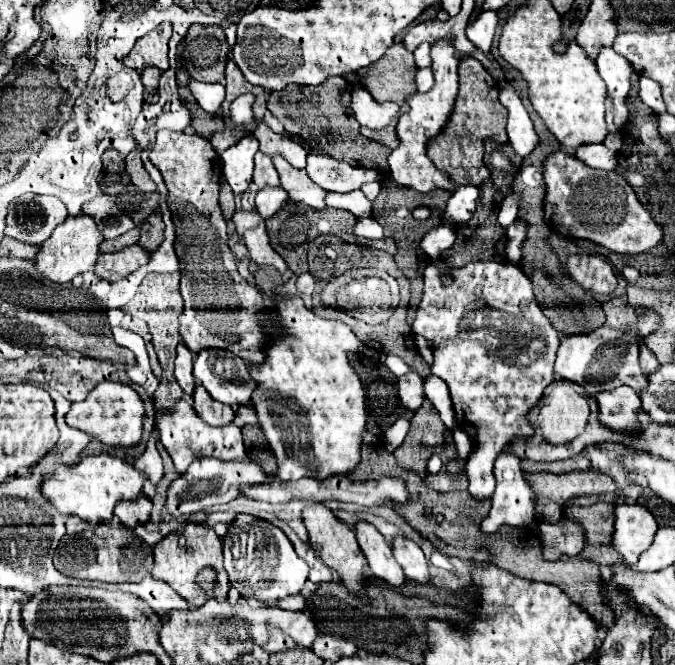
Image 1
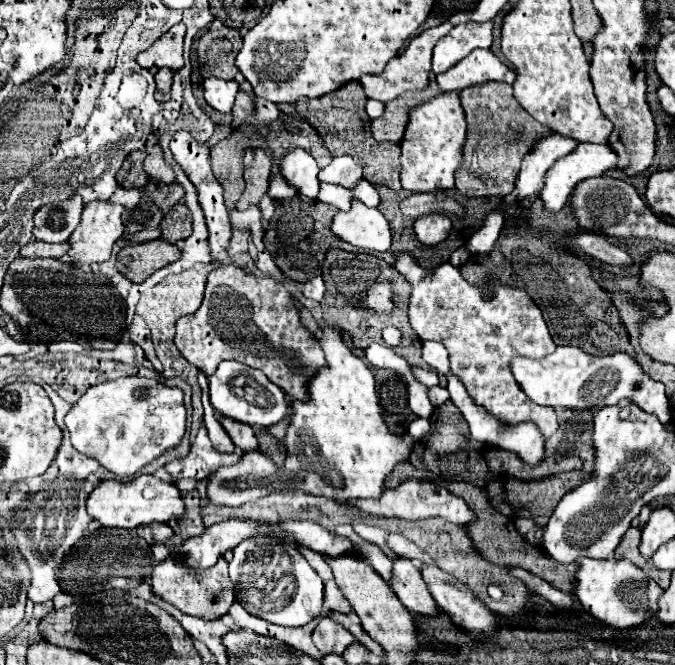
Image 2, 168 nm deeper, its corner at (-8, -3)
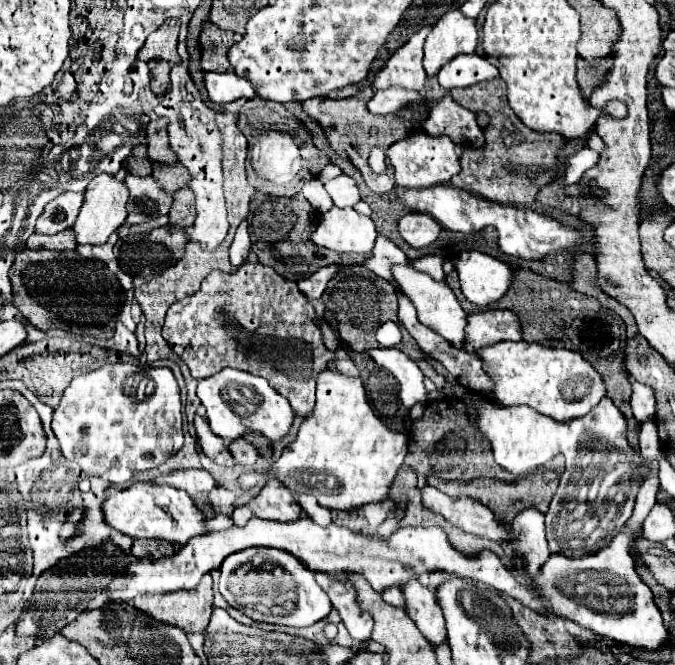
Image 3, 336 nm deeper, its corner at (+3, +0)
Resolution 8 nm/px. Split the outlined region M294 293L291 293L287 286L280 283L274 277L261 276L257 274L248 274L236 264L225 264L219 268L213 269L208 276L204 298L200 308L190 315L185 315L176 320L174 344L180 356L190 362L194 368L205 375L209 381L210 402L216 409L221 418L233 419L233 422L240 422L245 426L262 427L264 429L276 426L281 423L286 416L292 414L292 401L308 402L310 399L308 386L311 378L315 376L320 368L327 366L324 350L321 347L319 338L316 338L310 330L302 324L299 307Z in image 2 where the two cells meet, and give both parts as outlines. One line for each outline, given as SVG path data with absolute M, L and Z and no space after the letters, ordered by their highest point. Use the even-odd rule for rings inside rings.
M225 264L213 269L208 276L204 298L200 308L190 315L176 320L174 344L180 356L199 372L210 378L225 360L238 361L262 371L272 383L281 387L292 401L308 402L308 386L320 368L327 366L319 338L302 324L294 293L274 277L248 274L236 264Z
M225 360L218 364L216 372L208 381L210 402L221 418L233 419L233 422L240 422L245 426L257 425L267 429L292 414L291 398L259 369L252 369L238 361Z

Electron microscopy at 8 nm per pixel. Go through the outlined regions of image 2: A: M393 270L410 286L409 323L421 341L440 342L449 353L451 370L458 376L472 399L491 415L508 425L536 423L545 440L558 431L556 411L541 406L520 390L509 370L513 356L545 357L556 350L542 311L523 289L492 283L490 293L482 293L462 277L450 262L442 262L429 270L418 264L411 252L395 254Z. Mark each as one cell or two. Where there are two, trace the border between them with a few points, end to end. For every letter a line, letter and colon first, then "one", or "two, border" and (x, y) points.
A: one

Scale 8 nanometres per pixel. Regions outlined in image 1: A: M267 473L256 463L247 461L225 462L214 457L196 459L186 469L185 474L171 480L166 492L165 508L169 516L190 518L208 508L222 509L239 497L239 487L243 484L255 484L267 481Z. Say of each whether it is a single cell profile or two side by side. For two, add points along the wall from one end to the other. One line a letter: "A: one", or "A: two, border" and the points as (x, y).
A: one

